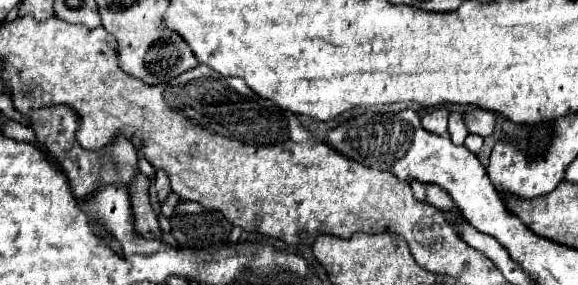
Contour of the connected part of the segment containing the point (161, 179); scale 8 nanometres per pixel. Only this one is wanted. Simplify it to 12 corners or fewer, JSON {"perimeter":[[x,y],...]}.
{"perimeter":[[163,169],[155,171],[155,189],[163,203],[169,195],[169,177]]}

